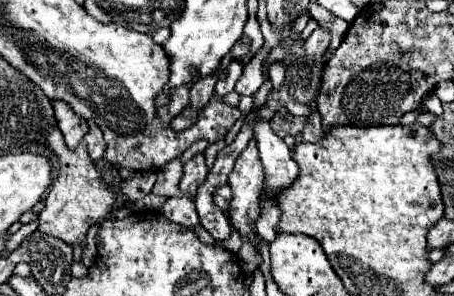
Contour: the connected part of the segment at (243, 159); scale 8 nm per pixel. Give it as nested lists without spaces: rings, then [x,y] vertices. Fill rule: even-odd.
[[[253,139],[249,147],[237,157],[235,169],[229,175],[233,201],[227,217],[231,227],[241,235],[243,241],[249,241],[255,251],[259,251],[259,243],[265,243],[255,227],[255,221],[259,219],[259,187],[263,187],[263,175],[265,173],[261,165],[257,165],[257,147]]]

